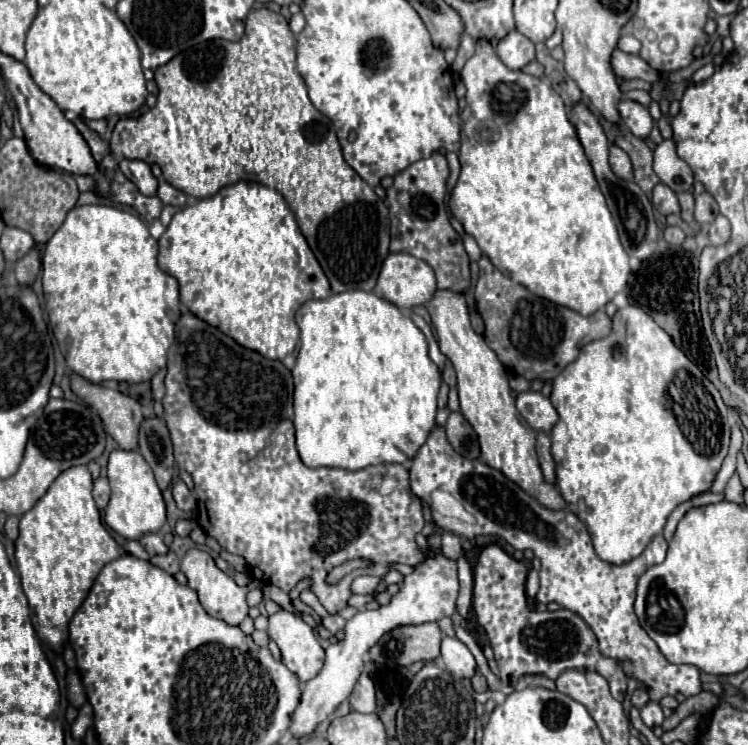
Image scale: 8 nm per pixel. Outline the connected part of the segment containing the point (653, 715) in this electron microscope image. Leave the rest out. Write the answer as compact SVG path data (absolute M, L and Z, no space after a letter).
M648 702L648 704L640 710L640 714L642 714L642 720L644 720L644 724L646 724L648 728L660 726L662 720L664 720L664 714L662 714L662 708L660 708L658 702Z

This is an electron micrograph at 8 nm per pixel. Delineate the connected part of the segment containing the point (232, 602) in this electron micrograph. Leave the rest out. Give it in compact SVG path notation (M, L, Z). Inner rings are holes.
M198 548L188 550L186 556L182 558L182 572L188 578L188 586L198 594L202 608L210 616L224 620L230 626L238 626L246 618L246 614L248 614L248 604L246 604L248 586L244 586L244 588L238 586L228 574L224 574L220 568L216 568L212 556L208 556L204 550L198 550Z

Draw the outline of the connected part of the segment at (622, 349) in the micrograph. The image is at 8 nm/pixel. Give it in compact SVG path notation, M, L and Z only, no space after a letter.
M626 306L620 308L614 316L612 316L612 330L608 336L594 340L586 346L580 348L580 354L574 362L570 362L570 366L566 366L560 376L554 380L552 386L552 394L550 394L550 402L558 412L558 422L552 428L552 458L556 462L556 482L558 488L562 492L562 498L568 504L568 510L574 512L588 528L590 536L592 536L592 544L596 554L610 564L626 564L630 560L634 560L636 556L640 556L644 552L644 548L648 546L648 542L656 536L662 534L664 524L668 514L682 502L690 500L692 496L706 492L714 480L714 476L718 474L722 460L728 454L728 446L730 446L730 424L728 424L728 406L722 402L720 392L716 390L716 386L700 372L700 368L690 362L686 358L686 354L682 354L680 348L676 348L676 344L672 342L670 334L666 334L640 306Z

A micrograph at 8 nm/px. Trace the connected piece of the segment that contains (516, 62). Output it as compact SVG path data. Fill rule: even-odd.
M512 30L506 38L502 38L496 46L498 58L510 68L510 70L520 70L528 62L534 60L534 42L522 36L518 30Z

